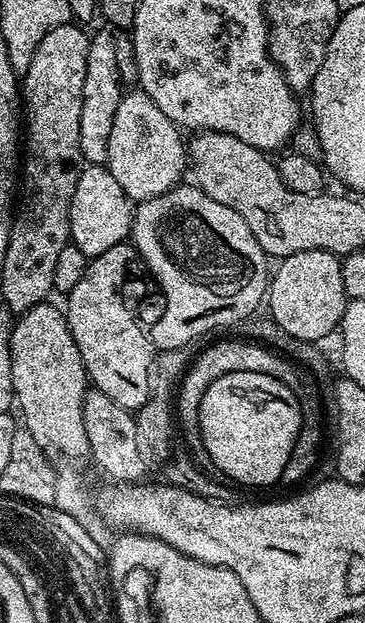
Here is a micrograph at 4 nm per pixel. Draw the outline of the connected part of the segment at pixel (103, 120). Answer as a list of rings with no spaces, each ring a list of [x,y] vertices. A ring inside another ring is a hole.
[[[102,27],[99,33],[91,32],[88,43],[88,67],[84,71],[84,103],[80,107],[80,151],[86,165],[105,165],[108,159],[108,137],[112,135],[112,121],[116,119],[116,107],[124,86],[116,67],[113,32]]]

